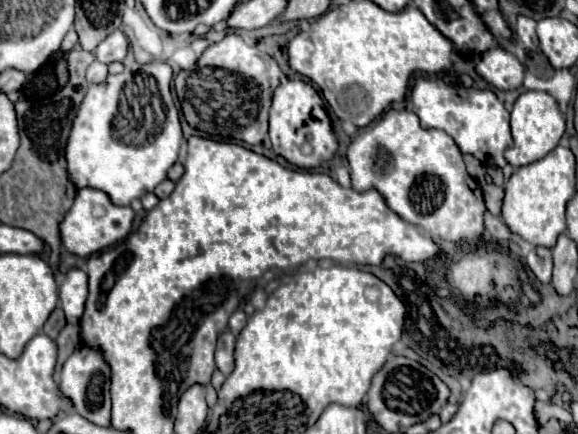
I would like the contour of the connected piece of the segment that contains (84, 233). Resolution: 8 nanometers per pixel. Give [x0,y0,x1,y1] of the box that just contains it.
[60,189,134,257]

